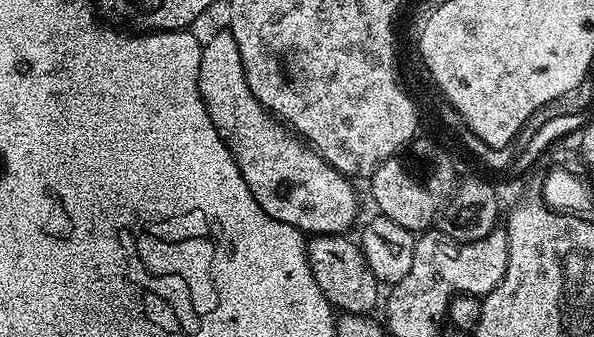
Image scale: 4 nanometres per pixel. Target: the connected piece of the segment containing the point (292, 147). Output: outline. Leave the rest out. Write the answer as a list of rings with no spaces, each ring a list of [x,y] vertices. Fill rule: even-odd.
[[[222,27],[219,33],[205,38],[200,55],[200,79],[198,80],[200,95],[206,104],[208,115],[216,127],[216,131],[224,139],[228,151],[236,159],[242,172],[244,183],[252,191],[254,200],[272,215],[272,219],[280,219],[280,223],[288,223],[301,229],[303,234],[320,233],[345,234],[346,229],[354,225],[358,217],[358,197],[354,194],[355,182],[335,171],[331,165],[319,155],[317,149],[311,147],[301,136],[295,135],[279,118],[273,116],[265,105],[261,105],[258,97],[250,89],[242,74],[240,47],[236,47],[236,39],[229,28]]]

